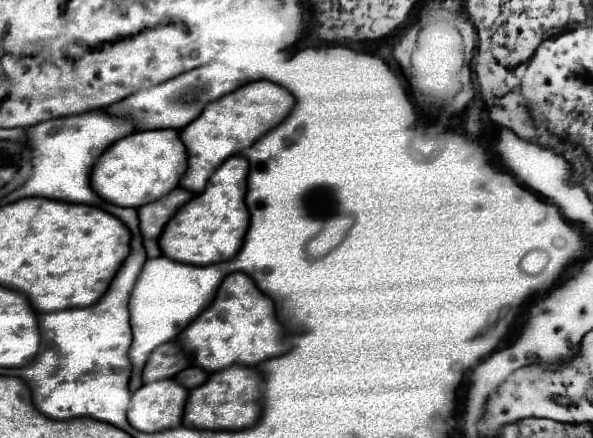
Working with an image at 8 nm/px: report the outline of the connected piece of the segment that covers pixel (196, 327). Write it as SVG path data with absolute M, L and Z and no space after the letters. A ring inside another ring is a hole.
M231 273L219 285L213 303L191 325L187 325L175 341L195 367L215 373L235 363L253 367L265 359L283 355L287 351L283 339L285 333L275 317L273 301L255 287L247 273Z

